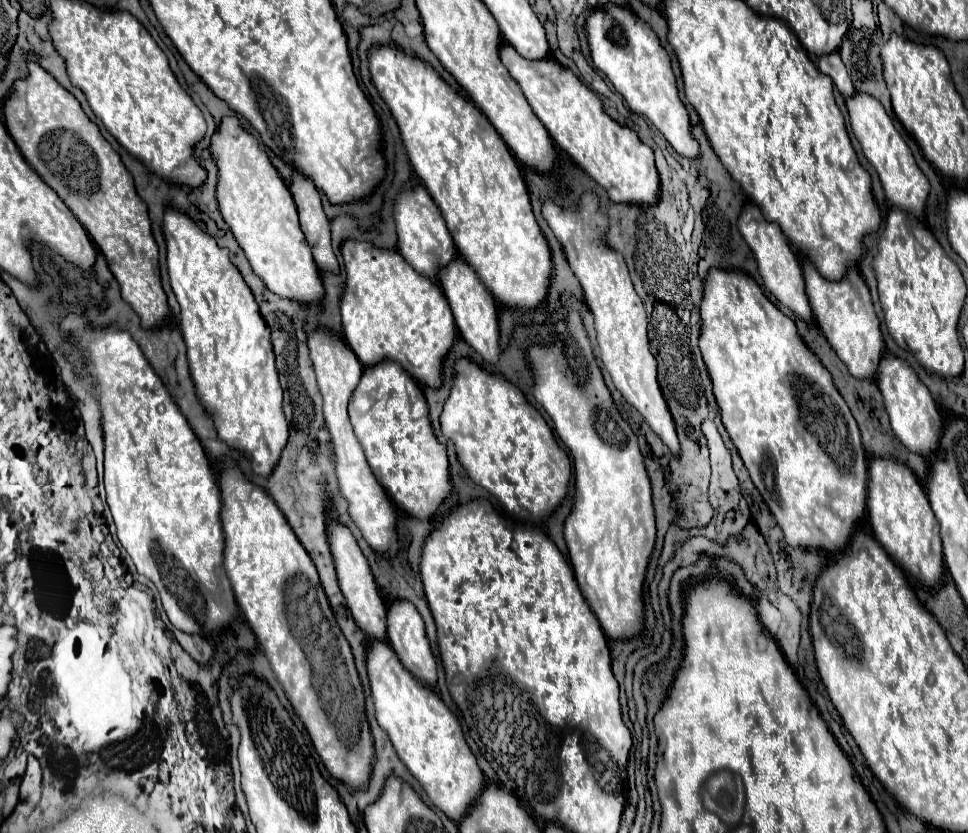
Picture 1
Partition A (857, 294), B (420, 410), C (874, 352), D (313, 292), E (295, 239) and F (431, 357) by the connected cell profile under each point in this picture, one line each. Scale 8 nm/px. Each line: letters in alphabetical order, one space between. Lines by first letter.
A C
B
D E
F

